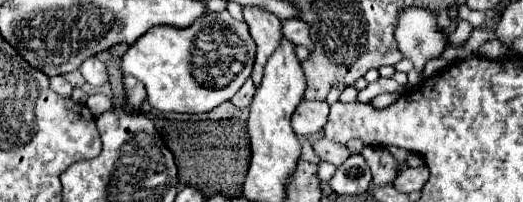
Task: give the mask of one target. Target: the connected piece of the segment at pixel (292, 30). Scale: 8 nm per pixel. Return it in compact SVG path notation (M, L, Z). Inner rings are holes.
M285 19L283 21L283 35L285 39L313 49L313 41L309 39L309 25L303 19Z

